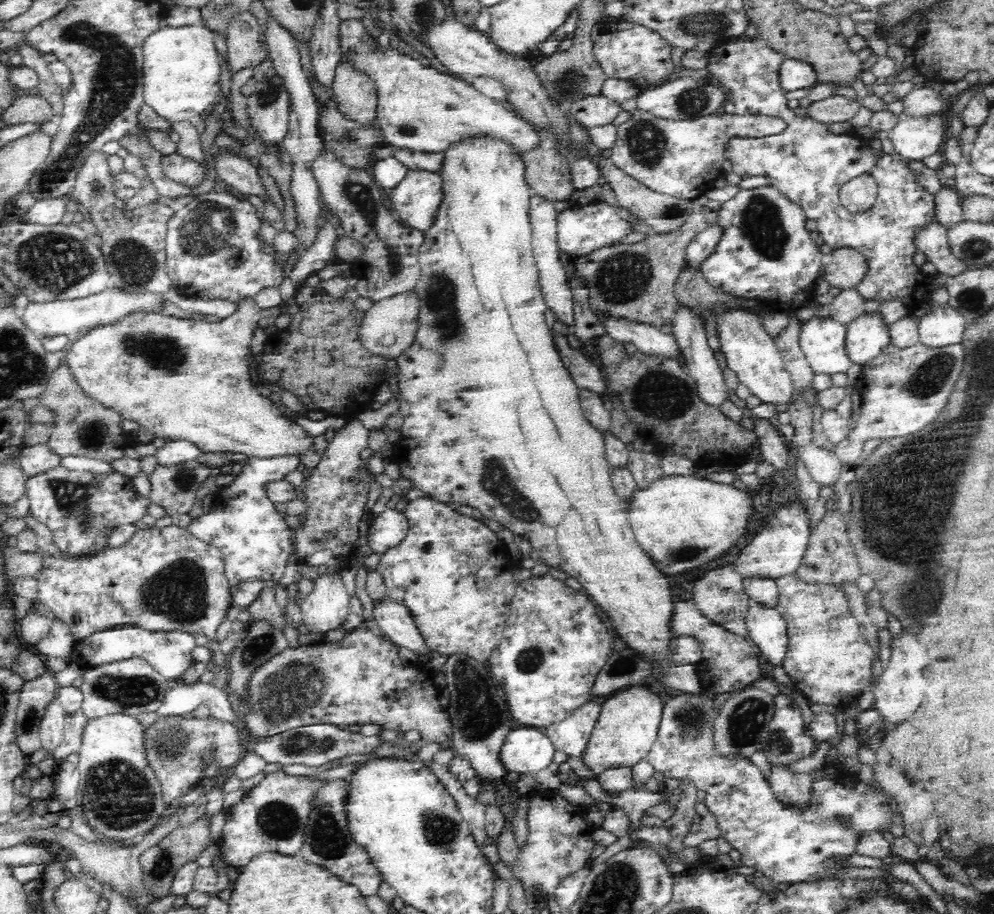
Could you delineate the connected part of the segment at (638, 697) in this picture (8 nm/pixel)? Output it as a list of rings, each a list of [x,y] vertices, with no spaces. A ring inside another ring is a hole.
[[[648,684],[630,685],[616,691],[601,704],[600,714],[588,741],[582,761],[598,776],[607,768],[632,766],[646,759],[657,739],[664,701]]]

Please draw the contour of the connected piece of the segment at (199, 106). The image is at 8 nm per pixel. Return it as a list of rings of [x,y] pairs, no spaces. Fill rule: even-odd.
[[[167,26],[153,32],[143,44],[143,100],[166,121],[190,120],[194,124],[218,103],[221,93],[220,55],[214,47],[214,32],[204,26]]]

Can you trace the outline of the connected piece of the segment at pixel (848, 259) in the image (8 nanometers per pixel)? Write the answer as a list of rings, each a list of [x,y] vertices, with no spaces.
[[[844,248],[830,254],[821,279],[841,290],[855,289],[867,272],[867,259],[860,252]]]

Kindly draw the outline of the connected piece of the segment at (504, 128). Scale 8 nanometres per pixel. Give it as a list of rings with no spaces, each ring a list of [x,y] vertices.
[[[362,17],[341,20],[338,23],[338,38],[339,58],[349,63],[355,71],[365,74],[375,86],[377,120],[383,132],[383,144],[415,152],[444,152],[452,142],[462,140],[463,137],[486,133],[509,140],[518,153],[524,154],[540,142],[537,130],[515,112],[504,108],[504,104],[484,96],[470,82],[457,79],[435,63],[424,64],[410,53],[392,47],[385,37],[379,39],[370,35]]]

